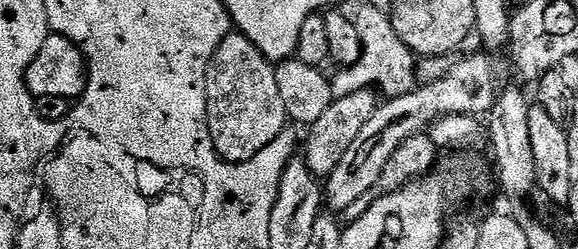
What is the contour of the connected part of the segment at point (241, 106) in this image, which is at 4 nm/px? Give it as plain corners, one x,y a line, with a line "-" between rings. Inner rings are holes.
230,34
227,39
221,43
217,53
213,55
213,61
209,63
207,70
207,98
209,99
209,129
211,130
211,138
218,156
229,164
245,164
248,160
257,160
264,153
267,146
271,146
277,142
279,134
287,126
287,117
283,106
282,95
279,94
279,87
276,81
276,67
274,61
268,60
251,41
240,34

